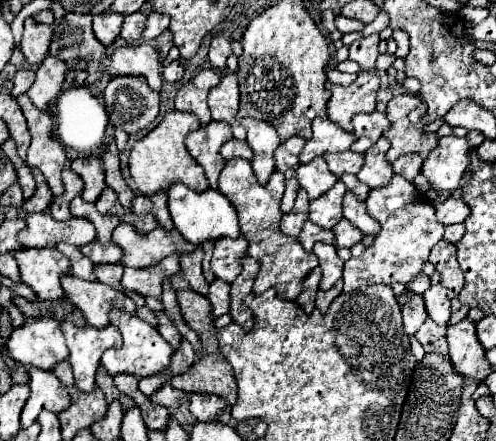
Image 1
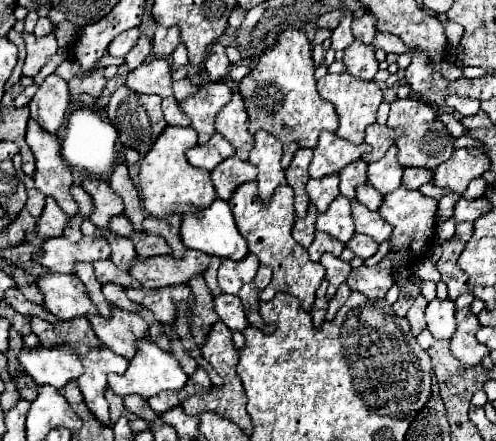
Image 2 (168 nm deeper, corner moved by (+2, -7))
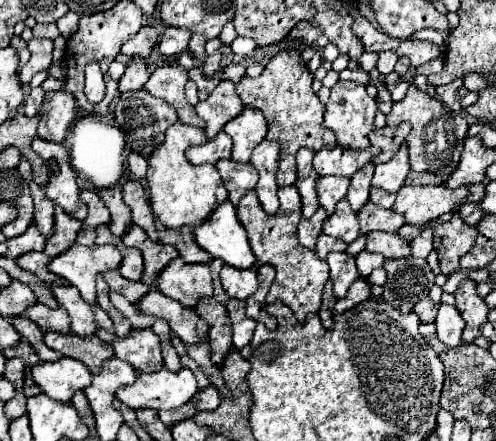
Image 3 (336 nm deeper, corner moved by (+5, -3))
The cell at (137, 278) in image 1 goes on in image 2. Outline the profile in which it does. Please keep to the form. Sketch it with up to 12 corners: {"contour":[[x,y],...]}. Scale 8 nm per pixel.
{"contour":[[187,284],[161,290],[127,288],[129,300],[173,326],[177,304],[191,300]]}

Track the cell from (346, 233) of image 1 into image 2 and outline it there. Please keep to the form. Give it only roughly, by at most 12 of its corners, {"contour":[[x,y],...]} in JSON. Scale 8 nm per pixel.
{"contour":[[355,234],[347,242],[359,258],[369,258],[379,244],[369,236]]}

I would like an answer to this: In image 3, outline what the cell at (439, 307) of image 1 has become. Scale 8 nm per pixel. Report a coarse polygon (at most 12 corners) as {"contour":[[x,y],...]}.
{"contour":[[440,304],[436,332],[440,342],[460,346],[462,320],[454,306]]}

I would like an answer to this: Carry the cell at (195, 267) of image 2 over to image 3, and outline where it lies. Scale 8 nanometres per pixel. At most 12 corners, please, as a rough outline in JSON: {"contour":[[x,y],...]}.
{"contour":[[174,258],[158,272],[156,288],[194,308],[212,296],[208,264]]}

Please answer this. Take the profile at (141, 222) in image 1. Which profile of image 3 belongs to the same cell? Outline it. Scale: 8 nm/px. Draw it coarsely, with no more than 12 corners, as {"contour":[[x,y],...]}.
{"contour":[[152,240],[142,242],[144,276],[142,282],[154,284],[158,272],[178,256],[174,246]]}

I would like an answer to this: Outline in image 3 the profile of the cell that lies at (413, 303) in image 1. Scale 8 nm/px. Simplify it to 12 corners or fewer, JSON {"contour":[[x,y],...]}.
{"contour":[[430,298],[416,302],[412,310],[420,322],[434,322],[438,306]]}

